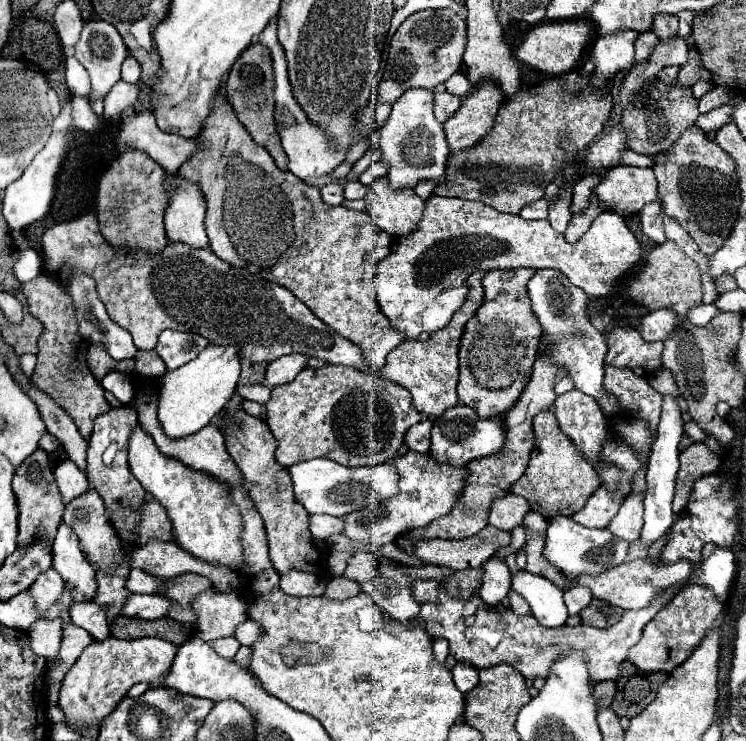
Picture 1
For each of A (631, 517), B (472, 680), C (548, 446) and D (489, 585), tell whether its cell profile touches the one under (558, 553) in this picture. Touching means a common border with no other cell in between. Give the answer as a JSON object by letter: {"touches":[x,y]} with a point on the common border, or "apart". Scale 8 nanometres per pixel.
{"A":{"touches":[616,536]},"B":"apart","C":{"touches":[559,515]},"D":"apart"}

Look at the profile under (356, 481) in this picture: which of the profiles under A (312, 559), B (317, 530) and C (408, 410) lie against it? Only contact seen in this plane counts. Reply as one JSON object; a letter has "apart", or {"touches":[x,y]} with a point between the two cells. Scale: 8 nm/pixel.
{"A":{"touches":[295,495]},"B":{"touches":[327,514]},"C":{"touches":[340,463]}}

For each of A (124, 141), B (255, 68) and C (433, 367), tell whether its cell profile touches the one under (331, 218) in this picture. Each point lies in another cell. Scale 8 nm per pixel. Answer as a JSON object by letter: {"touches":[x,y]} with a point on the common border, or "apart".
{"A":{"touches":[192,154]},"B":{"touches":[250,135]},"C":{"touches":[388,353]}}

